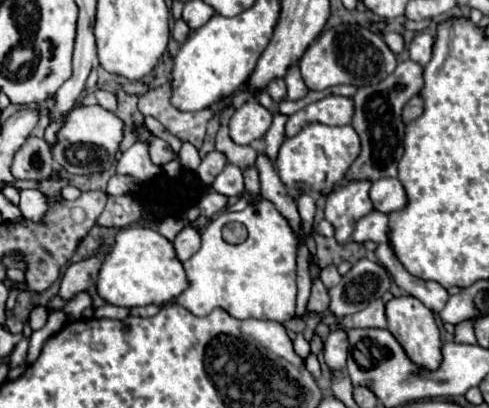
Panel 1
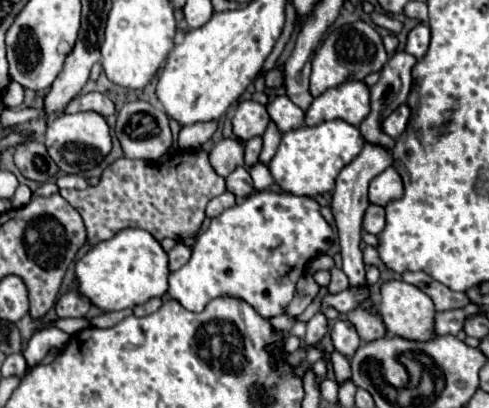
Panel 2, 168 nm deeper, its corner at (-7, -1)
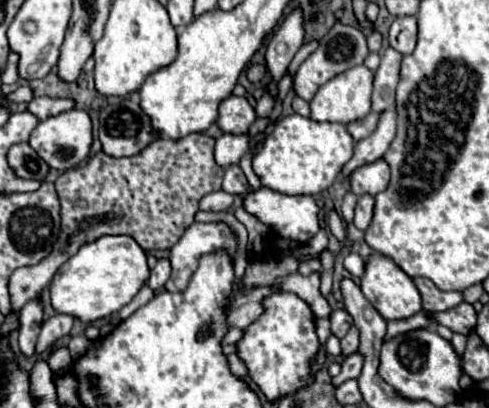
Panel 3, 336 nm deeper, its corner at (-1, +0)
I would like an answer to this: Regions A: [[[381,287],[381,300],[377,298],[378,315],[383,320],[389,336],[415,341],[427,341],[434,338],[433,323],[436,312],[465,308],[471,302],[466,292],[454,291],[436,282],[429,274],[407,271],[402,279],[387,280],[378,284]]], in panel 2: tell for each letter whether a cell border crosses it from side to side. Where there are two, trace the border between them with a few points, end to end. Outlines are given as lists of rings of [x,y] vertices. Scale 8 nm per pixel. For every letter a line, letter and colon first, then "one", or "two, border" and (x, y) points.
A: two, border (401, 279), (416, 285), (432, 301), (436, 311)

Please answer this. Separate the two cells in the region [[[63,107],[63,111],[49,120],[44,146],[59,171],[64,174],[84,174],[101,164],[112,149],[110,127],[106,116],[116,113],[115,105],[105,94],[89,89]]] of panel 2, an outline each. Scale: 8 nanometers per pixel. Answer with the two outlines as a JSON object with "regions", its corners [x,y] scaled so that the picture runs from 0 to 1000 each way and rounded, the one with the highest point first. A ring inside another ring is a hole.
{"regions":[[[[182,218],[174,225],[164,228],[155,240],[147,240],[143,250],[129,262],[127,277],[149,279],[168,272],[196,275],[207,284],[217,287],[237,277],[235,257],[219,240],[215,230]]],[[[196,275],[123,277],[100,294],[90,358],[121,419],[131,426],[172,426],[207,402],[229,365],[225,311],[217,289]]]]}

